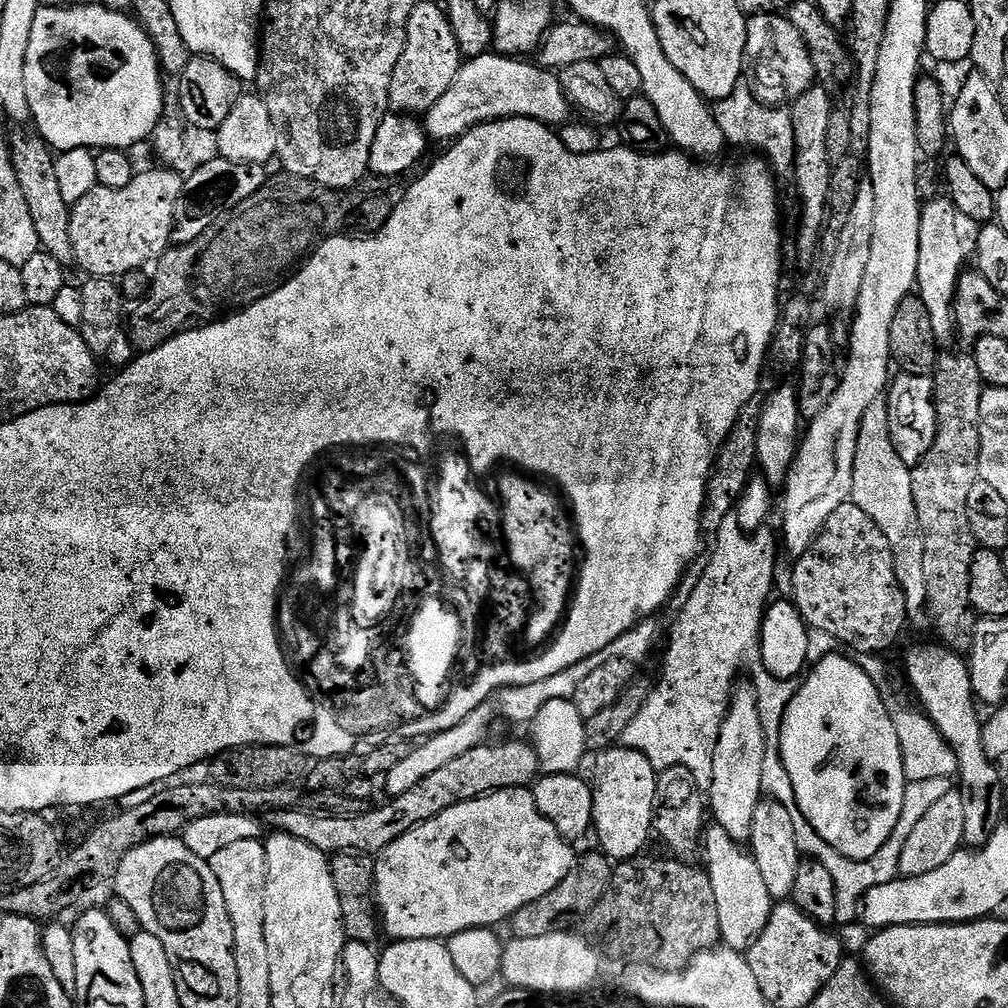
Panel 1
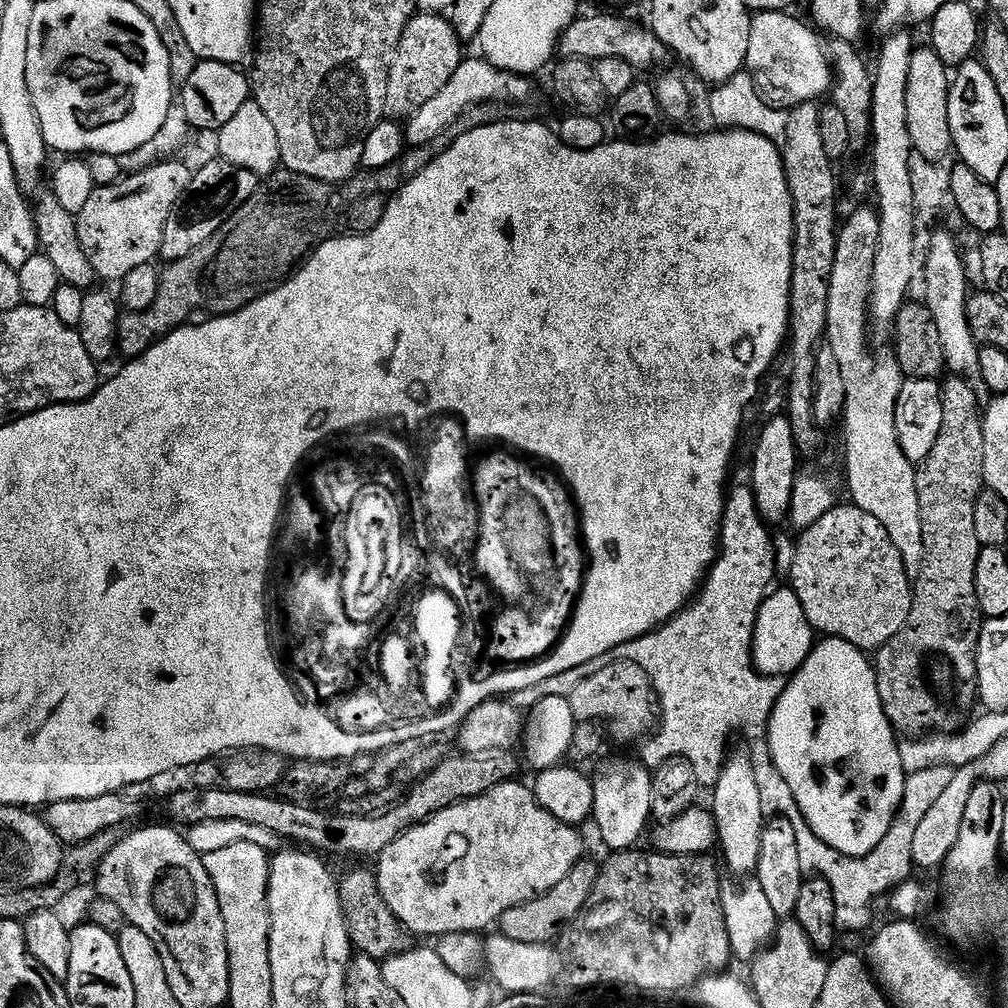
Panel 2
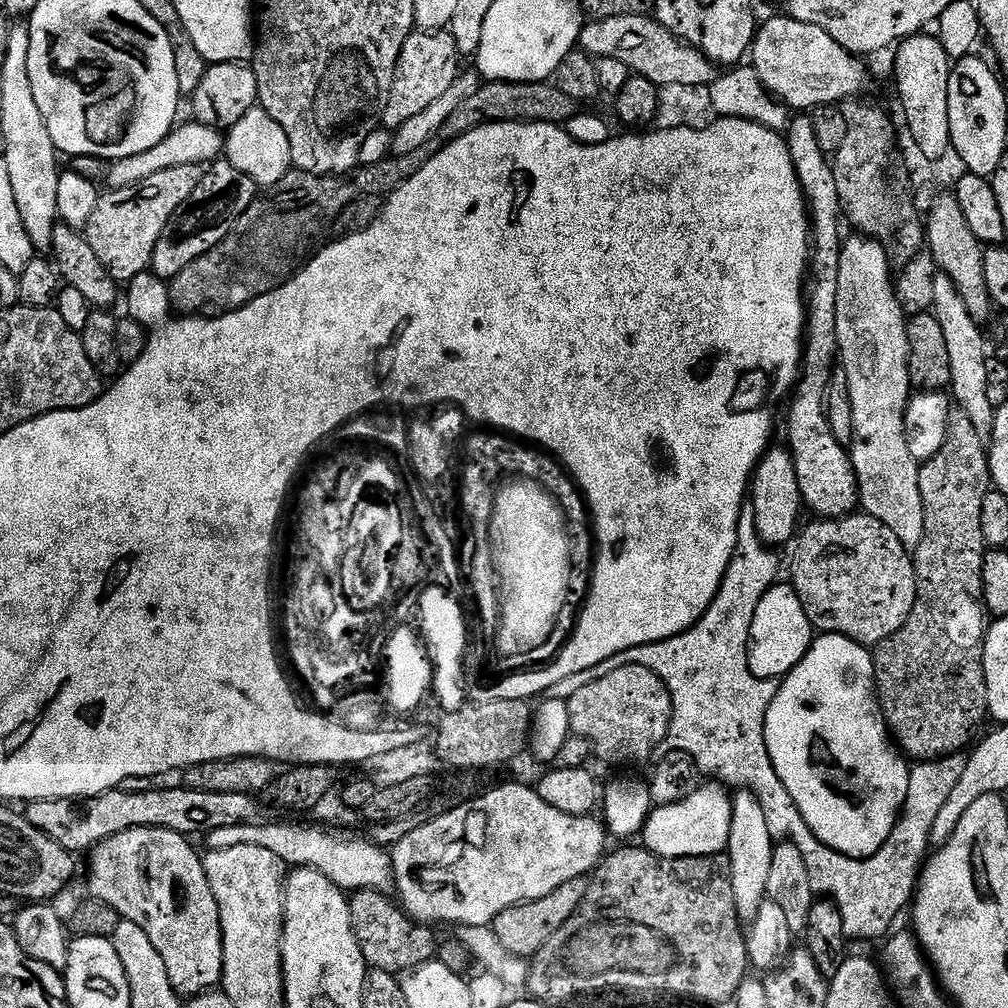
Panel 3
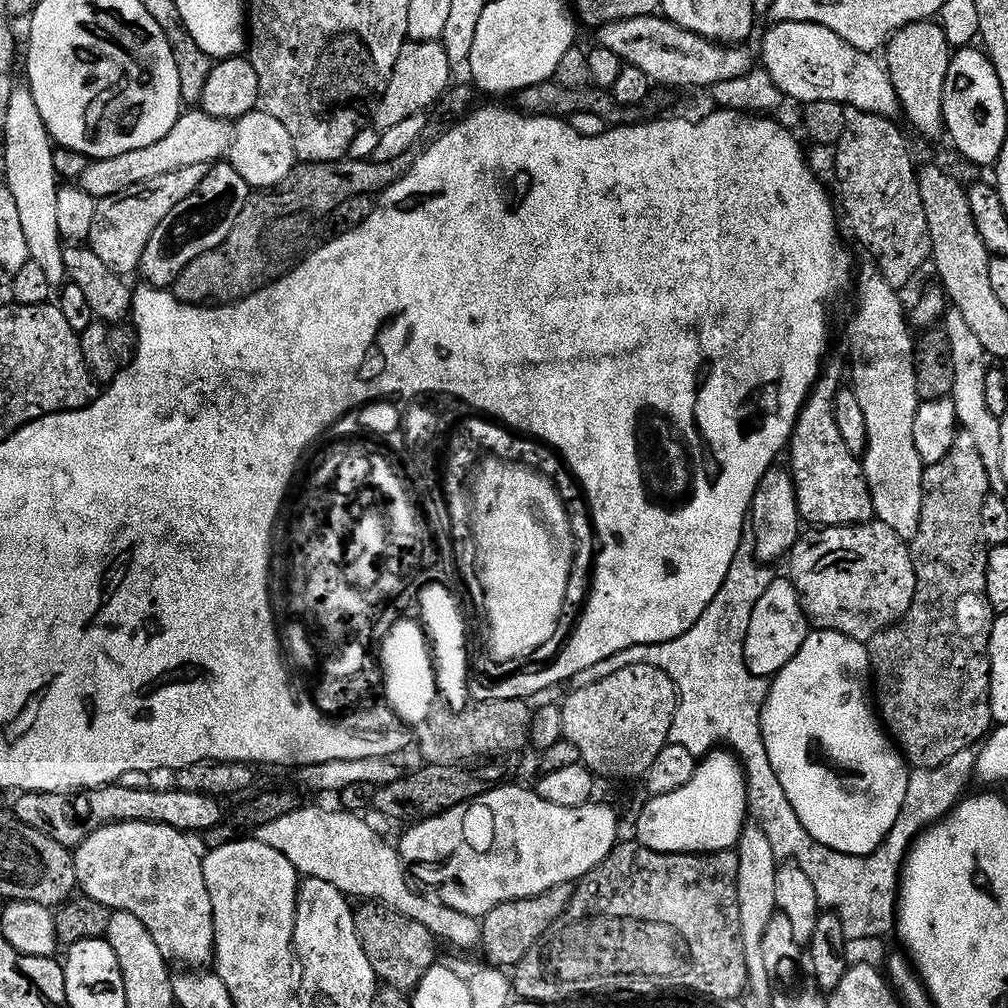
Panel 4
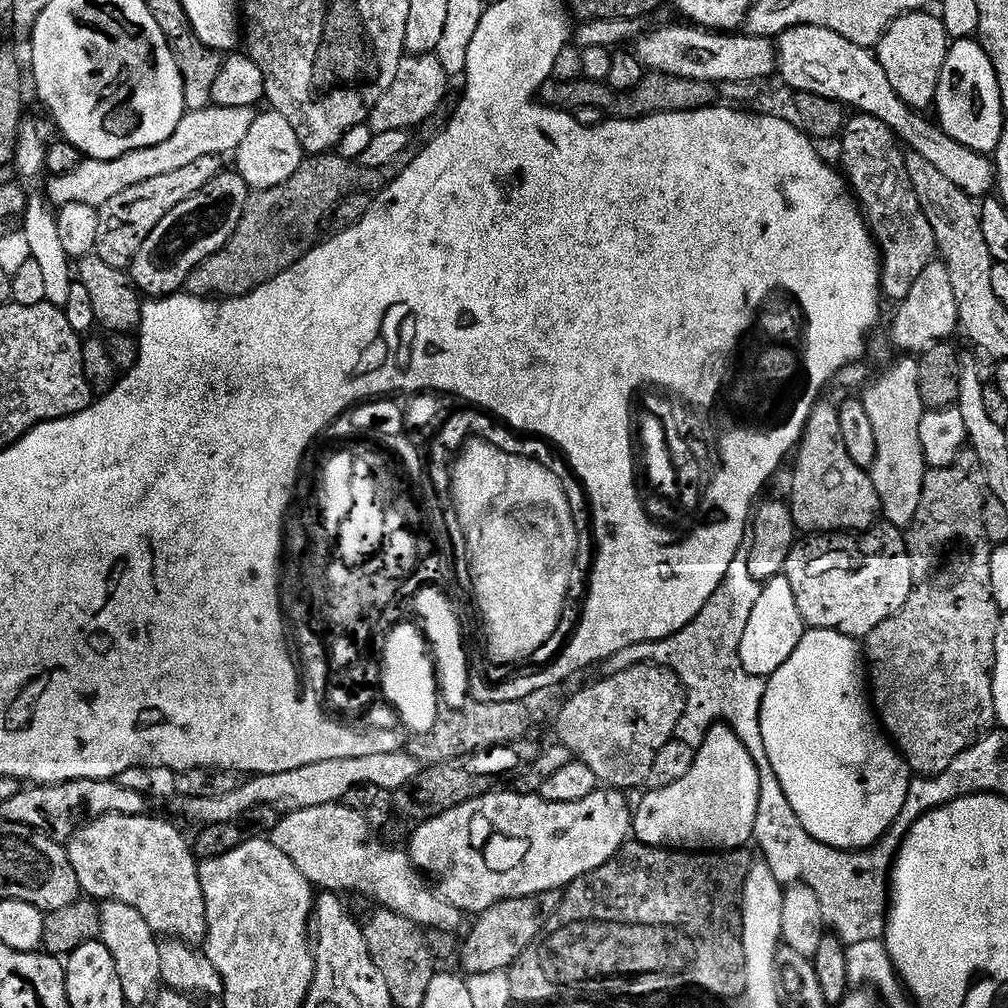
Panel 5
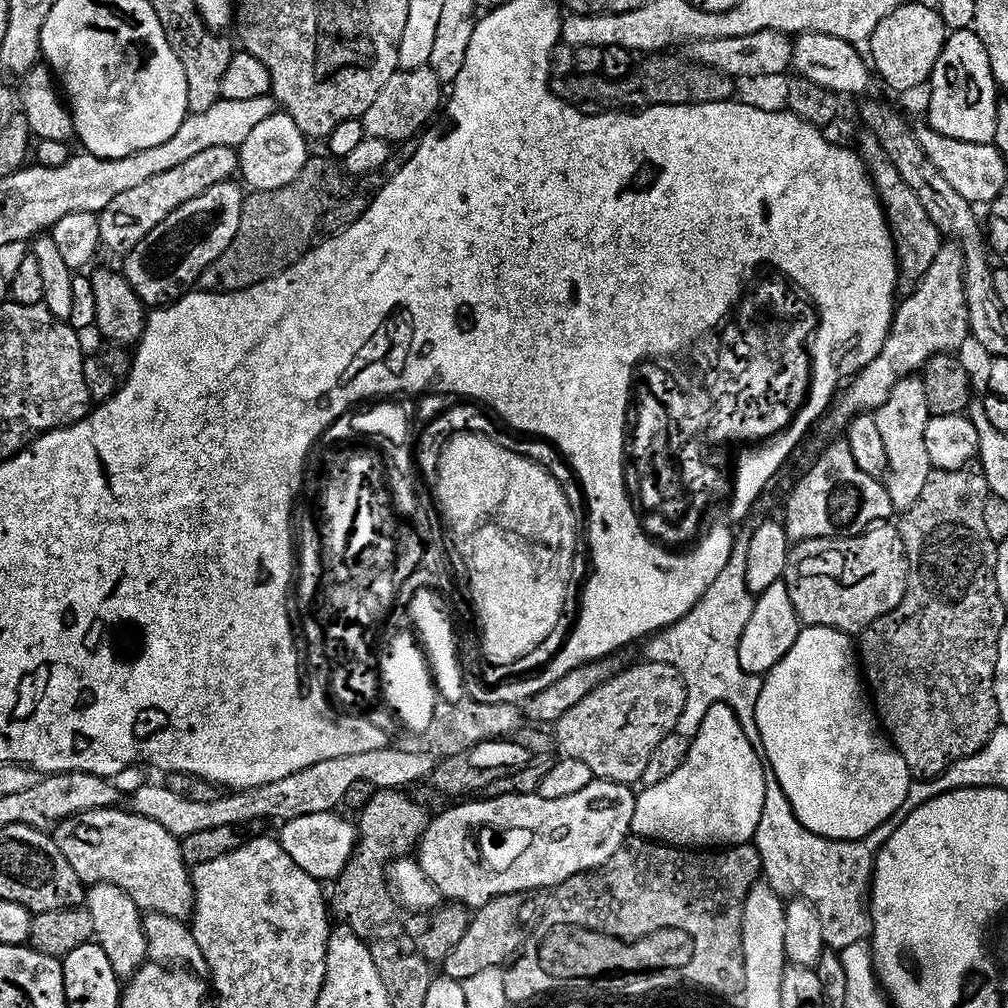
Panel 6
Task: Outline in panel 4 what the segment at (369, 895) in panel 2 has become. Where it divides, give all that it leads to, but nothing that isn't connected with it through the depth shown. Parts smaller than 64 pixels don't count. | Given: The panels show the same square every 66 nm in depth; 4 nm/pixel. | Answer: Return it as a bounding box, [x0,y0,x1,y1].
[355,902,438,994]

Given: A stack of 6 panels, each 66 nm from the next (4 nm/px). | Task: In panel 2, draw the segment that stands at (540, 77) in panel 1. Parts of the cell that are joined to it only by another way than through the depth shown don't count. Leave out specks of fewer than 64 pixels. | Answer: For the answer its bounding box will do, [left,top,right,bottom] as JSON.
[406,58,532,148]

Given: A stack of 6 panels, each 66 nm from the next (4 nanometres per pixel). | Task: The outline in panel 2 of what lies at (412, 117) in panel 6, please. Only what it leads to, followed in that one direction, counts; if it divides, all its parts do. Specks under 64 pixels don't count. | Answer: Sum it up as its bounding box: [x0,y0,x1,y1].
[385,12,462,122]

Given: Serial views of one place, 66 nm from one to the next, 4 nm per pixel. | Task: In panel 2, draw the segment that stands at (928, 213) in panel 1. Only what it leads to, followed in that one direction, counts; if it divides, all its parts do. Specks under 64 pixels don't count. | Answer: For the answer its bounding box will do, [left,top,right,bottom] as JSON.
[922,230,981,382]

